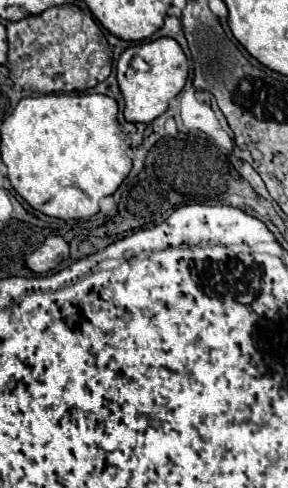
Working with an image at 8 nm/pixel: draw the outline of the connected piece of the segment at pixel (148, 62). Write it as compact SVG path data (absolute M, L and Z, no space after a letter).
M158 38L130 46L118 60L118 86L124 98L124 118L128 122L152 122L166 112L170 100L184 88L188 78L188 58L172 38Z

